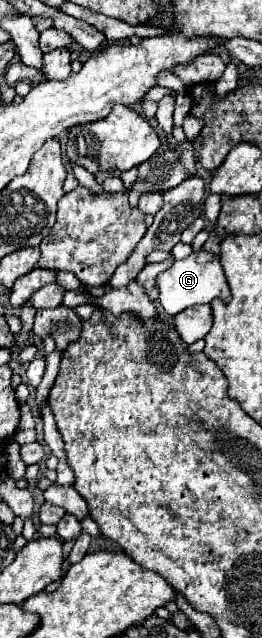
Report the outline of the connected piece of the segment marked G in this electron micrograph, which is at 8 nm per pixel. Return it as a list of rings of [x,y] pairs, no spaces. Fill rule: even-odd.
[[[204,250],[192,252],[184,260],[174,260],[174,264],[160,274],[156,286],[160,292],[158,300],[168,316],[176,316],[178,312],[182,312],[188,306],[208,304],[214,298],[230,300],[230,288],[228,288],[228,282],[226,282],[226,276],[222,272],[218,256],[214,256],[212,252],[204,252]]]

